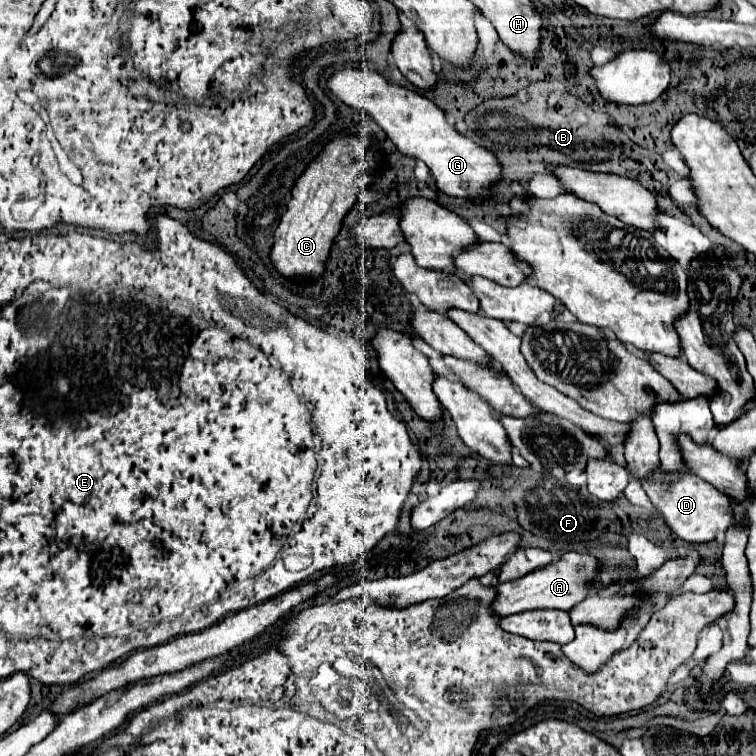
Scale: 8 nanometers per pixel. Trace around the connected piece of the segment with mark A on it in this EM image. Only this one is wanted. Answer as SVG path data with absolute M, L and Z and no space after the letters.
M564 552L556 562L528 572L524 578L498 584L498 596L492 604L494 614L500 616L510 616L516 612L524 610L536 610L536 608L560 608L560 610L570 610L576 606L582 598L588 596L590 586L588 580L594 578L600 572L600 560L594 556L578 556L578 552Z

